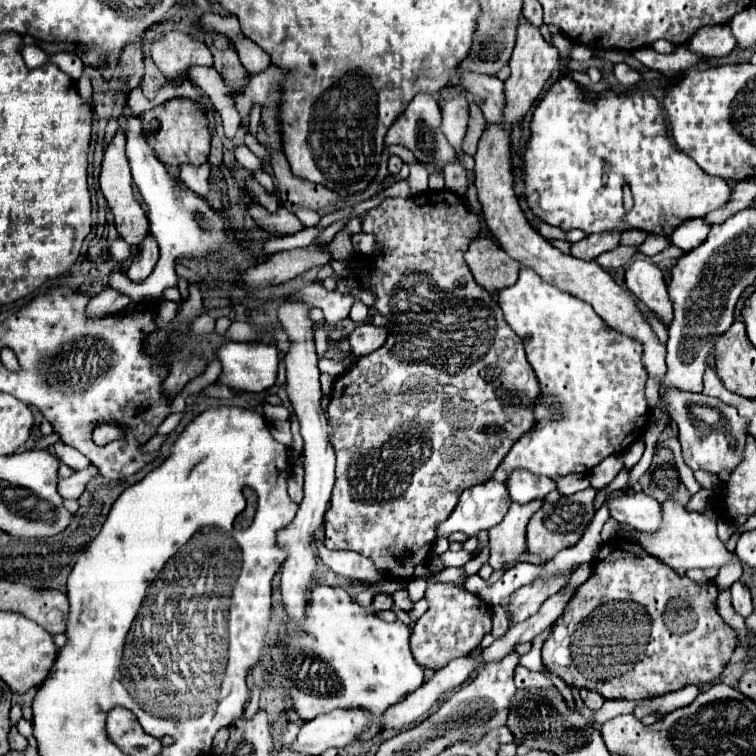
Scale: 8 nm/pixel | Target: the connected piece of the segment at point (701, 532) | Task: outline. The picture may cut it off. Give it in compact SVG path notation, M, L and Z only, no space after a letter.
M664 502L662 504L662 530L654 536L646 536L646 534L638 534L636 530L630 530L630 526L626 526L628 534L640 542L644 546L644 550L652 556L658 556L660 560L664 560L668 566L672 566L674 570L678 568L722 568L726 564L730 564L730 560L736 556L732 552L726 550L726 546L722 544L722 540L716 534L716 522L704 514L698 512L686 512L686 508L678 502Z

